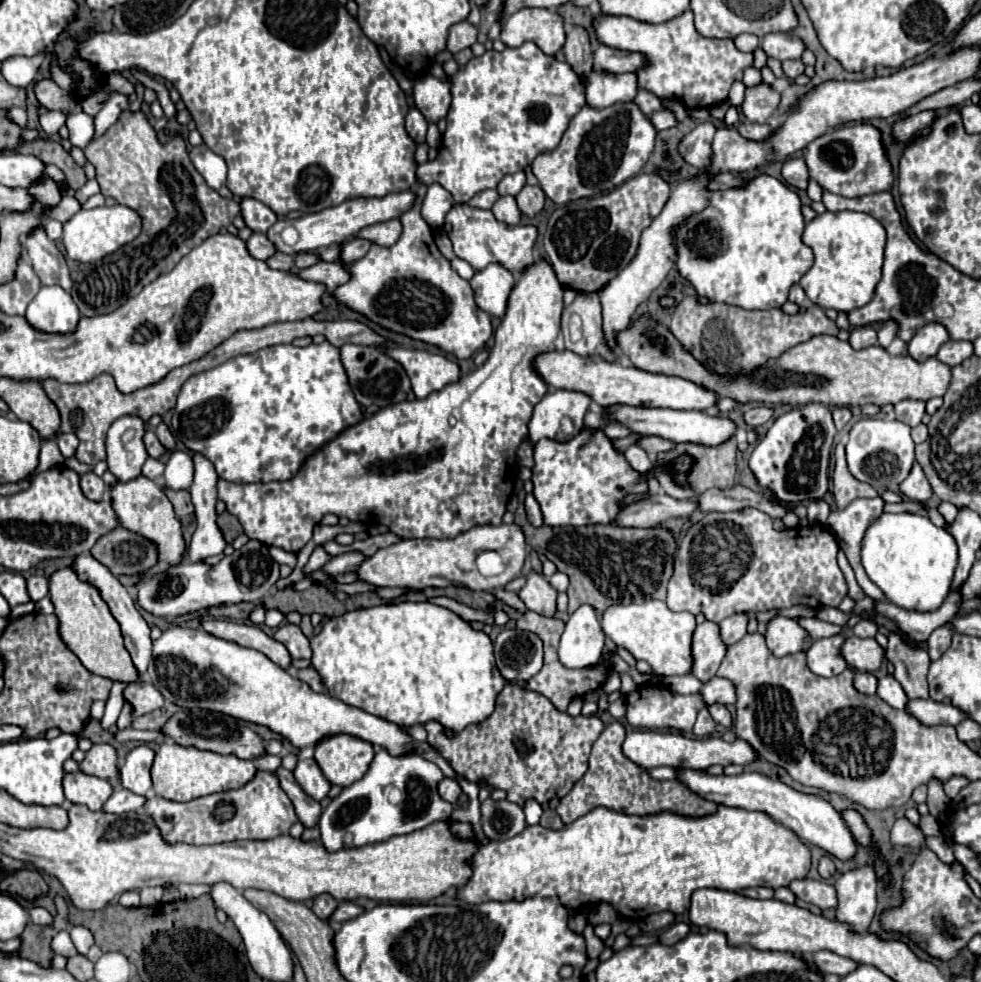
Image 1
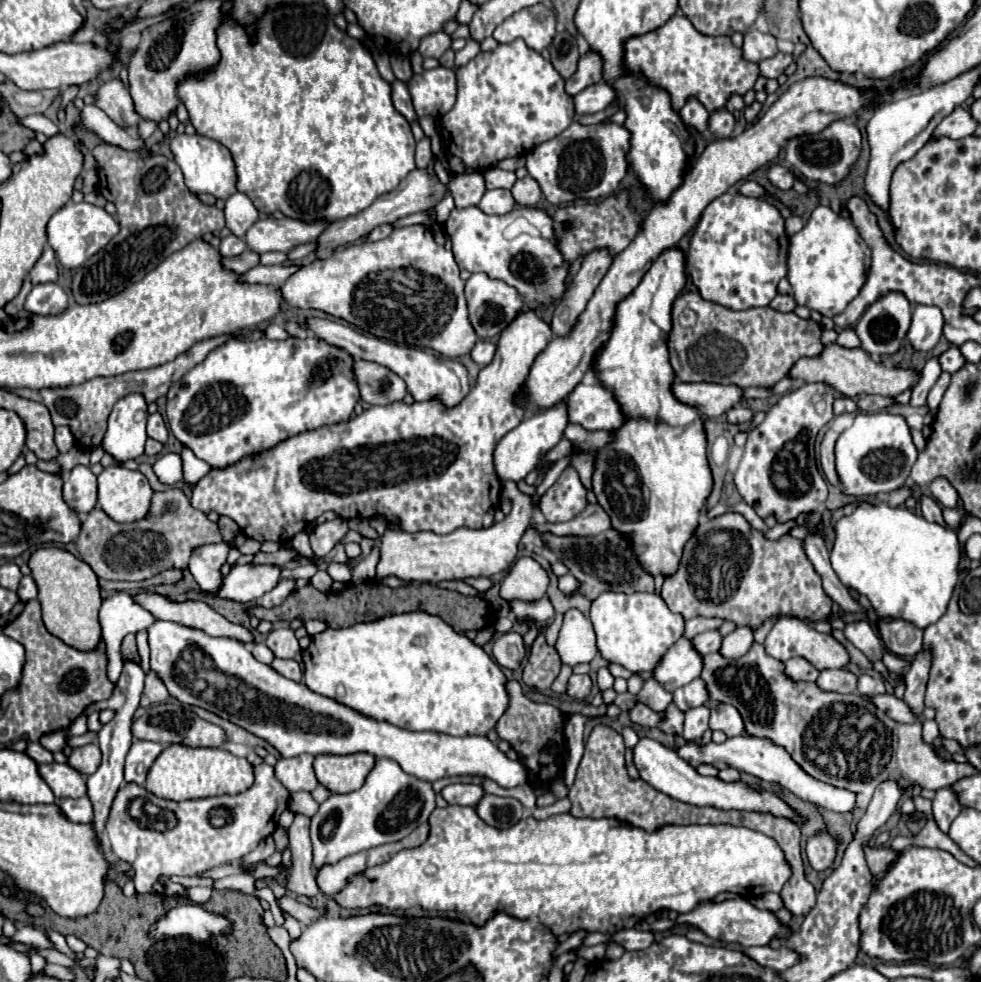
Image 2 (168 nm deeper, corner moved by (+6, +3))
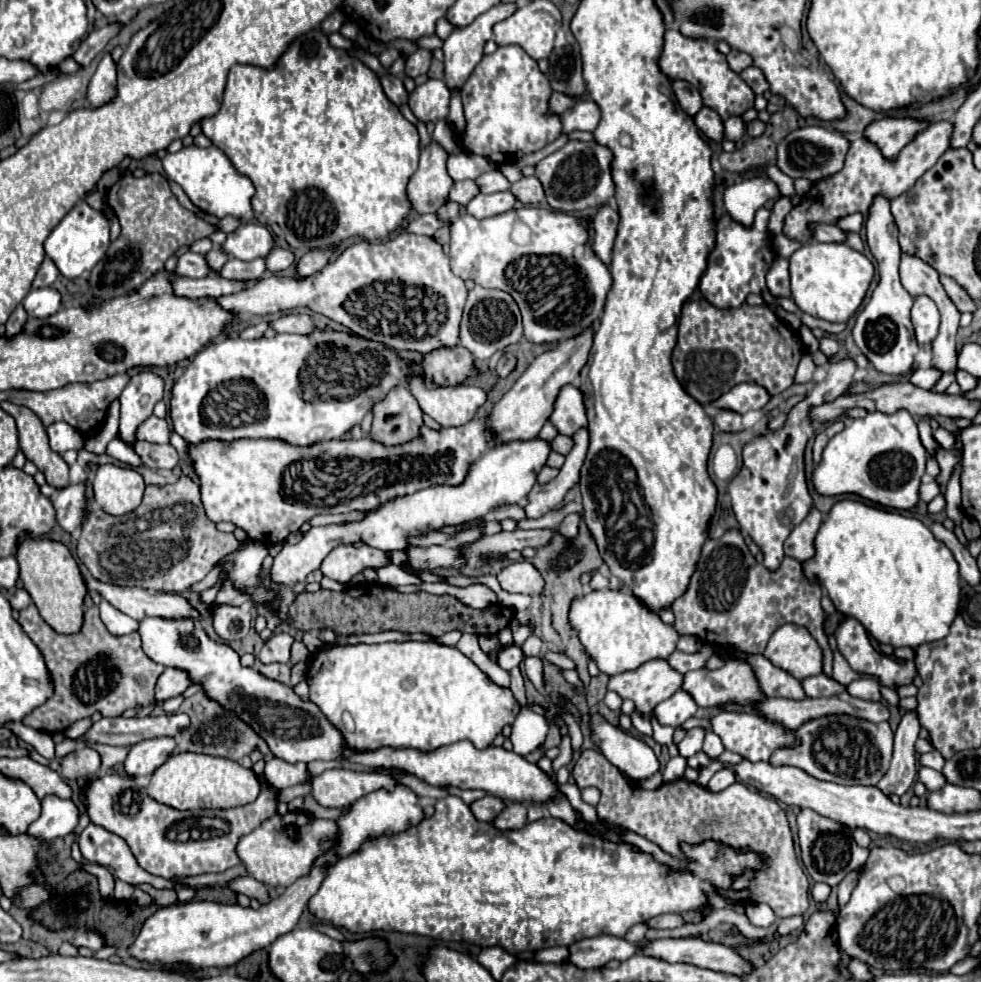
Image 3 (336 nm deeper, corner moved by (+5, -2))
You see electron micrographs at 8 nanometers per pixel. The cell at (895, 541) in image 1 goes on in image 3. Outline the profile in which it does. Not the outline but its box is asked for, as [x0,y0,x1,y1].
[803,500,961,648]

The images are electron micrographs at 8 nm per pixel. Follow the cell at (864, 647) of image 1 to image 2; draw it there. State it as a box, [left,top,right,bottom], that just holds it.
[764,617,850,671]

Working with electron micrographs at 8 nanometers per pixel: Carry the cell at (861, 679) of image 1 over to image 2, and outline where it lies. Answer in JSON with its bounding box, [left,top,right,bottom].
[816,669,858,693]

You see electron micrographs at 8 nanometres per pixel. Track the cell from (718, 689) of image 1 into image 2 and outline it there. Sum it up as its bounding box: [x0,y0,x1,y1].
[672,679,710,711]

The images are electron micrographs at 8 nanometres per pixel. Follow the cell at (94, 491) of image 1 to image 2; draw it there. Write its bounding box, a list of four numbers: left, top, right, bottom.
[64,465,96,515]

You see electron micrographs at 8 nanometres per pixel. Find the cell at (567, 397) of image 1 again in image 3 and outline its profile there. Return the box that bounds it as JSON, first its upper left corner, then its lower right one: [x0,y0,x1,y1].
[271,438,551,584]

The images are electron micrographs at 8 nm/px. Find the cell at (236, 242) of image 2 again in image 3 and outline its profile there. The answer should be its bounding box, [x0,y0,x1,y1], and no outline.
[205,248,227,272]

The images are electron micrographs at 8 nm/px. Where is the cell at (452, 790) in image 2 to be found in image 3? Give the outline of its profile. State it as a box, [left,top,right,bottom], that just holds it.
[471,796,505,822]

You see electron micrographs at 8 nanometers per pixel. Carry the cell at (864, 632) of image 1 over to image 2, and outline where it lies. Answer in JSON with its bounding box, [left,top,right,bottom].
[844,621,884,659]

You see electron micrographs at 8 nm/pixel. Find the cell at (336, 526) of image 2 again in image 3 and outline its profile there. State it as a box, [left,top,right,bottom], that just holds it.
[321,544,391,584]

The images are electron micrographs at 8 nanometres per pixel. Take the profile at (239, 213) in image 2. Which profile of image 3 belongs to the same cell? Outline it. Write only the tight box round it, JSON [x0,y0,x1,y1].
[215,216,241,234]

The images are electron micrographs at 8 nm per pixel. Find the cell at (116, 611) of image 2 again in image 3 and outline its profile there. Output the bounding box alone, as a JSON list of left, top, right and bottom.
[99,602,137,636]

